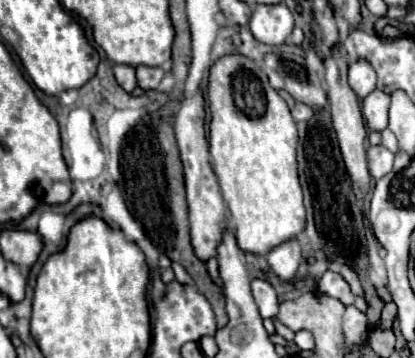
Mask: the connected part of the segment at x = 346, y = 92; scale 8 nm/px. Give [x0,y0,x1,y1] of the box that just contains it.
[324,43,370,195]

